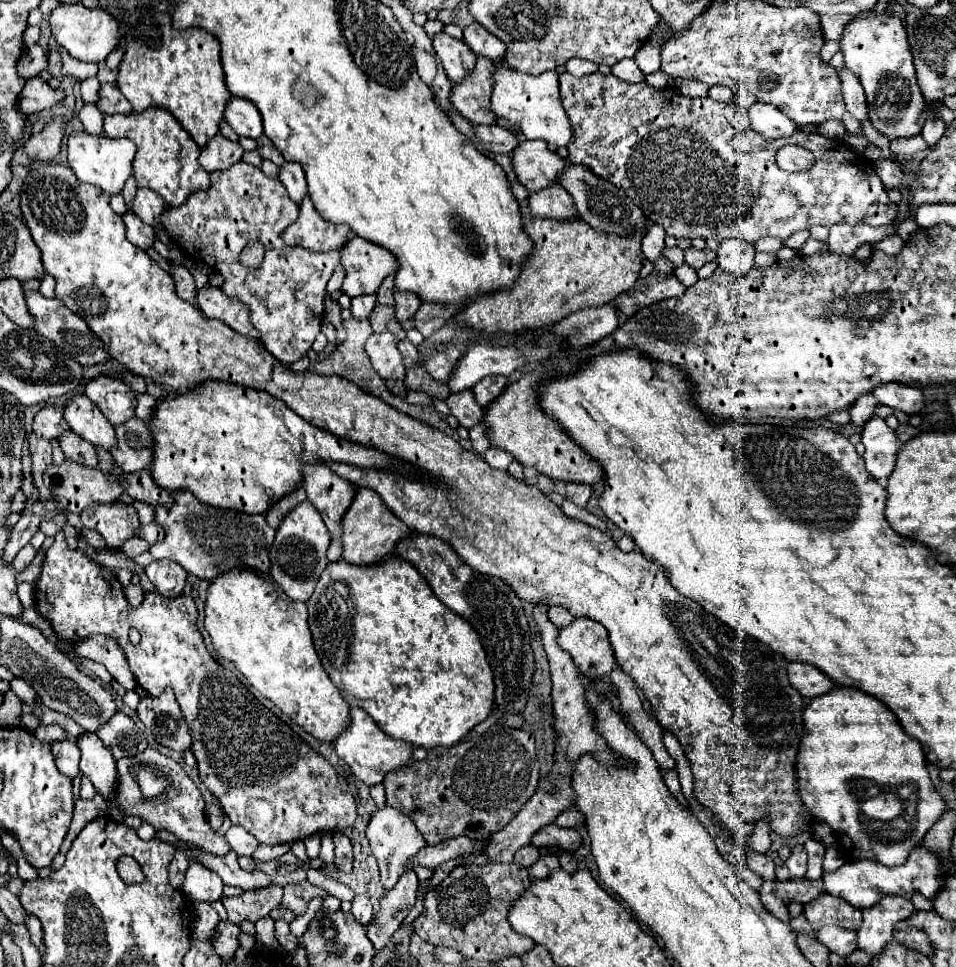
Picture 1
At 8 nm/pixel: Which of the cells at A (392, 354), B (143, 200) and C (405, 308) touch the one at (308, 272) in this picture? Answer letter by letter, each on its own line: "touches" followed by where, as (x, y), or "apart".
A: apart
B: touches (161, 214)
C: apart

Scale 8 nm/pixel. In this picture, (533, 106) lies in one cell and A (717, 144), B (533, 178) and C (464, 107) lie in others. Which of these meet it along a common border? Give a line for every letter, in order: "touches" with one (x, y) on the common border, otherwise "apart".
A: touches (564, 110)
B: touches (539, 138)
C: touches (491, 91)

